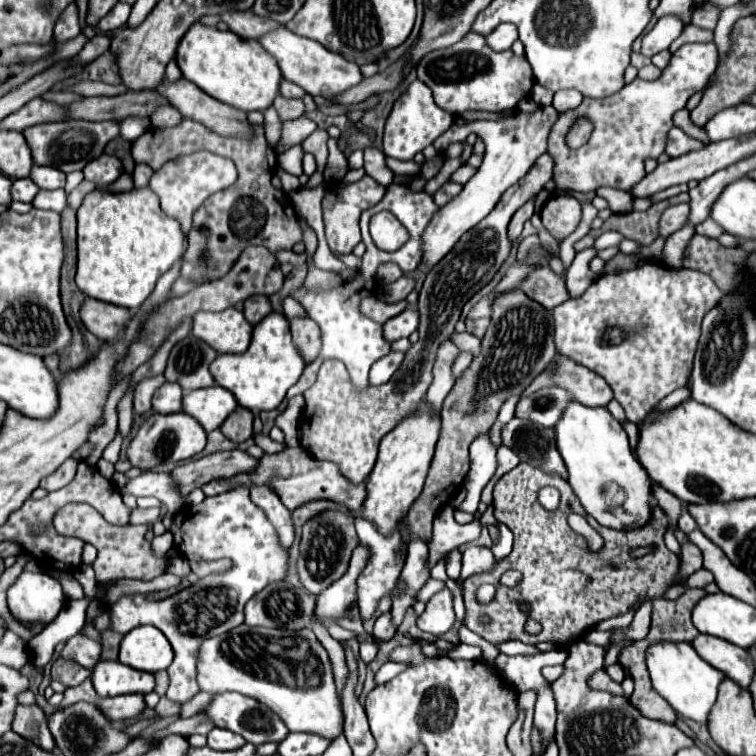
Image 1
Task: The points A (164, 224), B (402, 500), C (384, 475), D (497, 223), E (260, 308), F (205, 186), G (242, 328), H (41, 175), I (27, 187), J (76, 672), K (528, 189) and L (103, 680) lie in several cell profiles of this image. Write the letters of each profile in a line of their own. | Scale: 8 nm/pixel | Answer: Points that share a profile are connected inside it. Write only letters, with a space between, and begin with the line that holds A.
A
B C
D K
E
F
G
H
I
J
L

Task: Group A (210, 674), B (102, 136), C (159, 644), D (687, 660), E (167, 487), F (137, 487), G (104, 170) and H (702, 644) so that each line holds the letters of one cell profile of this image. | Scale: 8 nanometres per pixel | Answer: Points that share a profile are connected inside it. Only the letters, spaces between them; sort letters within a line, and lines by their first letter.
A
B
C
D
E F
G
H

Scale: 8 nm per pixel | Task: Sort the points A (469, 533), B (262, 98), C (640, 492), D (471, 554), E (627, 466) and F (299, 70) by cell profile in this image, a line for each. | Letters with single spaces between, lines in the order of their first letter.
A
B
C E
D
F

